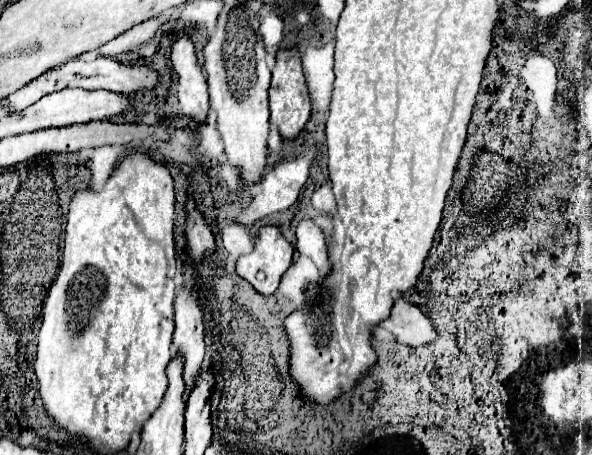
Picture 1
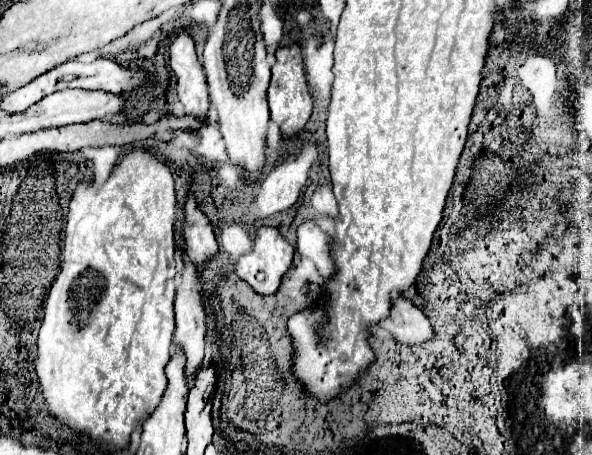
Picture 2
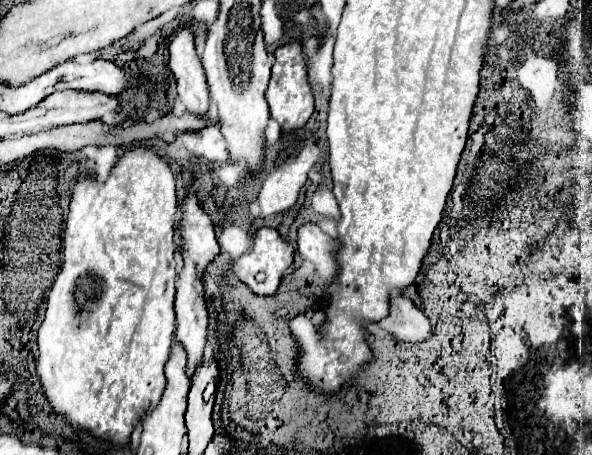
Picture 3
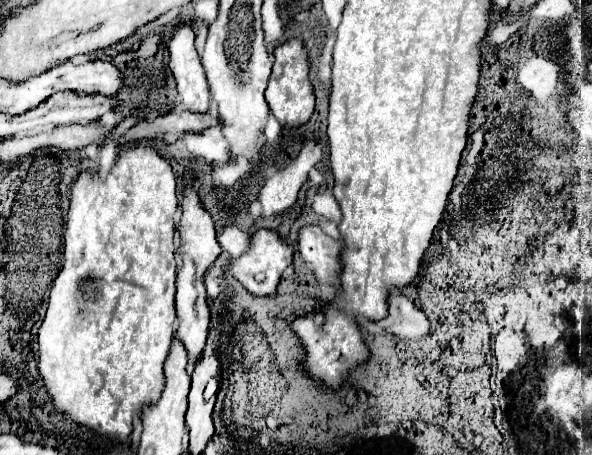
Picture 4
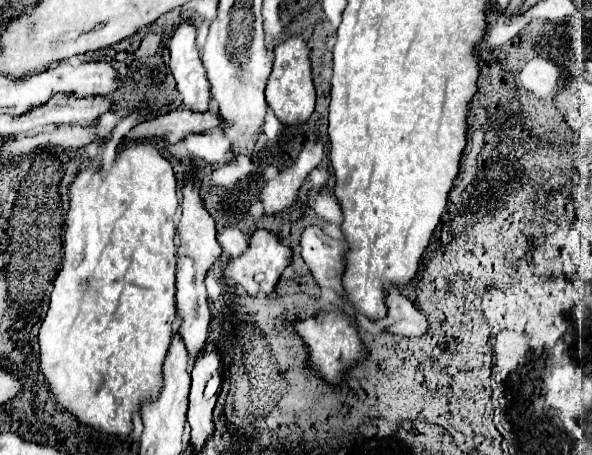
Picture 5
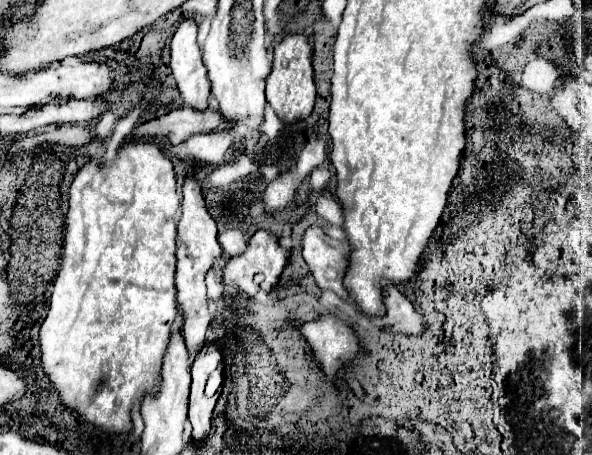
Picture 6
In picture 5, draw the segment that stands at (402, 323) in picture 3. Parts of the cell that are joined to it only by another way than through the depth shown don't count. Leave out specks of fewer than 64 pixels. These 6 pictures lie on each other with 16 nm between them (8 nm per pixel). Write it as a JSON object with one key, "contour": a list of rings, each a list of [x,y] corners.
{"contour":[[[390,286],[388,290],[386,308],[388,308],[388,314],[380,320],[374,320],[378,328],[400,336],[422,336],[428,330],[426,318],[394,286]]]}

